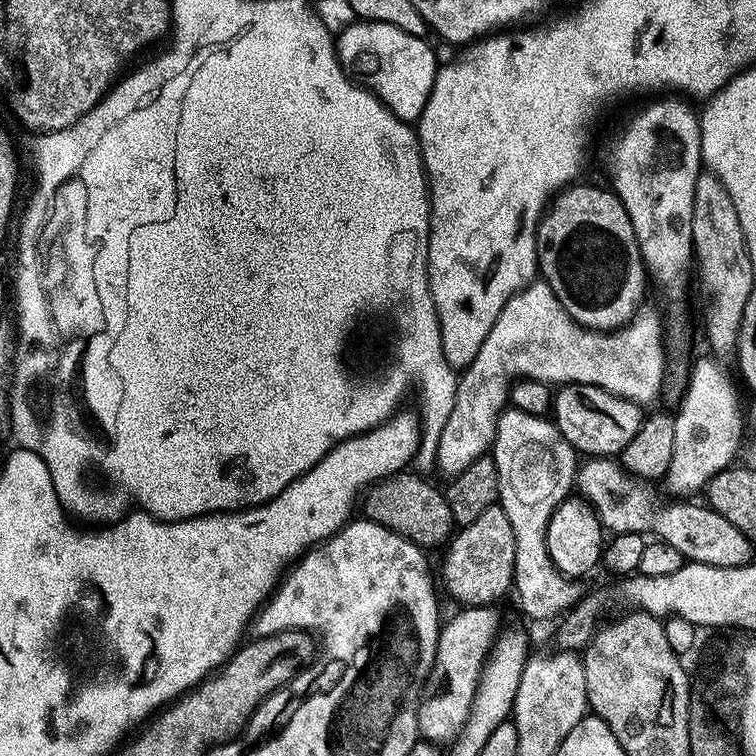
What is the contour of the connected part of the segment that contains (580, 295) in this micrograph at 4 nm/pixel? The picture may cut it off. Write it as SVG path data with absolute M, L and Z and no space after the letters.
M573 183L557 192L540 217L540 225L536 228L538 272L547 280L550 290L554 290L558 302L562 302L570 318L574 318L583 328L592 328L596 332L614 332L629 324L645 303L644 259L634 234L634 226L630 222L630 214L620 197L607 187L595 188L592 184L584 183Z

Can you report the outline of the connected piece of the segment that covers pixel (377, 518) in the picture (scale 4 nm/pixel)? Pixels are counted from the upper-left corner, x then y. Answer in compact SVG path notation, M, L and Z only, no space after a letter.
M412 470L396 472L371 485L363 493L362 508L363 504L363 515L367 519L405 536L407 540L425 550L436 548L440 543L441 547L454 532L447 495L441 489L439 492L430 481L415 476Z

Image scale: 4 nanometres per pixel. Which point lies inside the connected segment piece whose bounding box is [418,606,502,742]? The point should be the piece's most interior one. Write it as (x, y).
(466, 639)

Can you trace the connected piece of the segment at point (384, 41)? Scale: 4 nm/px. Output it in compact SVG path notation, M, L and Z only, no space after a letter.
M357 19L335 37L336 55L349 77L363 84L386 105L399 120L419 121L436 81L438 63L424 36L412 36L386 22Z

